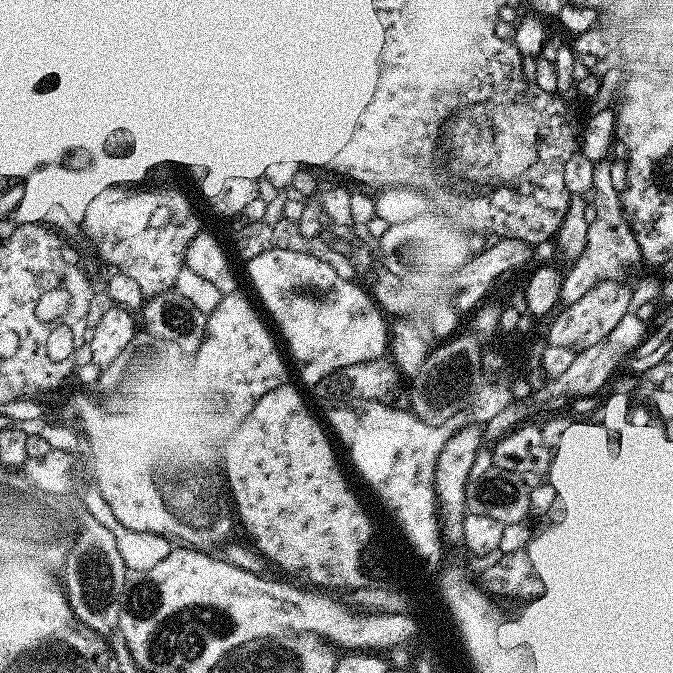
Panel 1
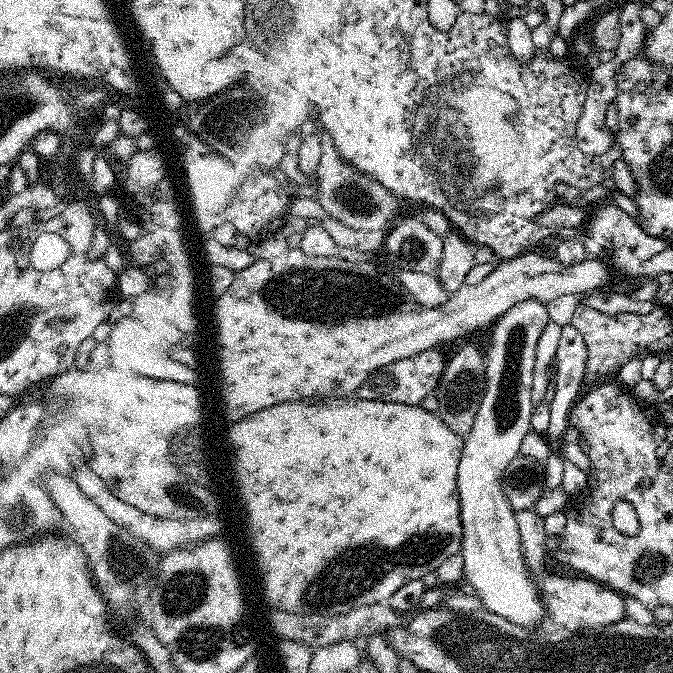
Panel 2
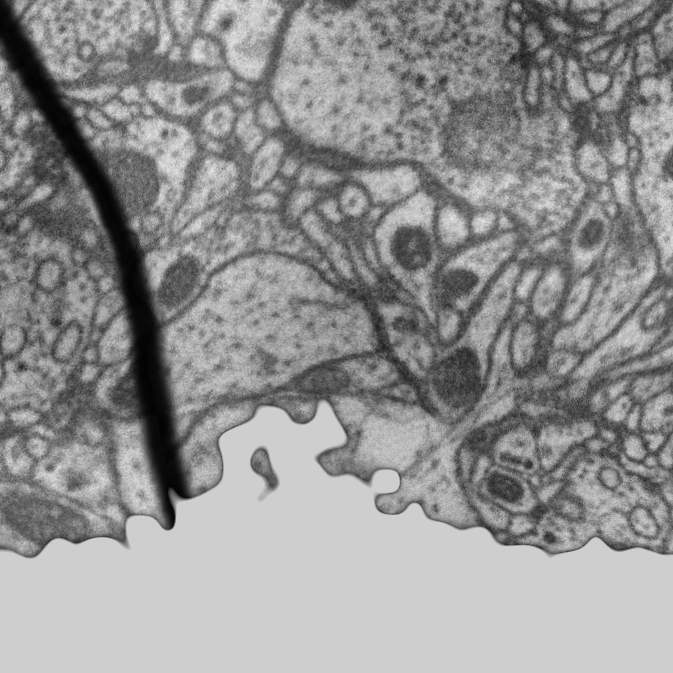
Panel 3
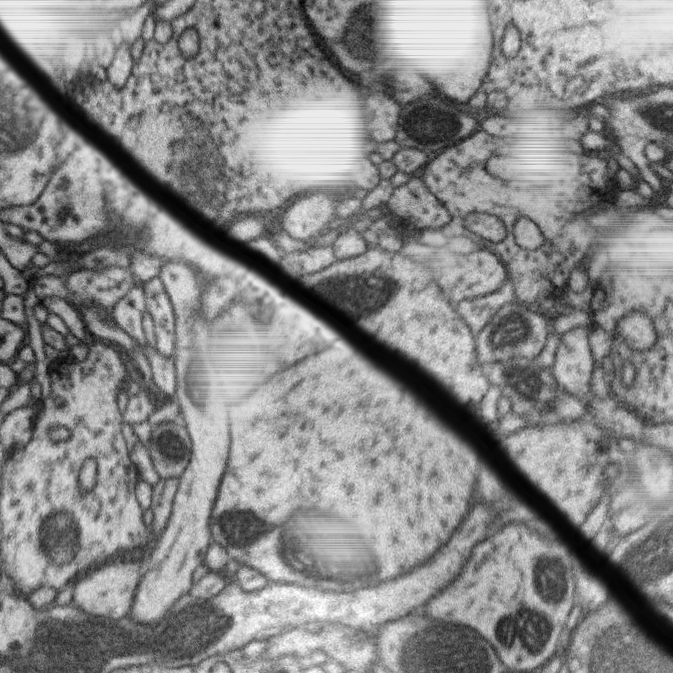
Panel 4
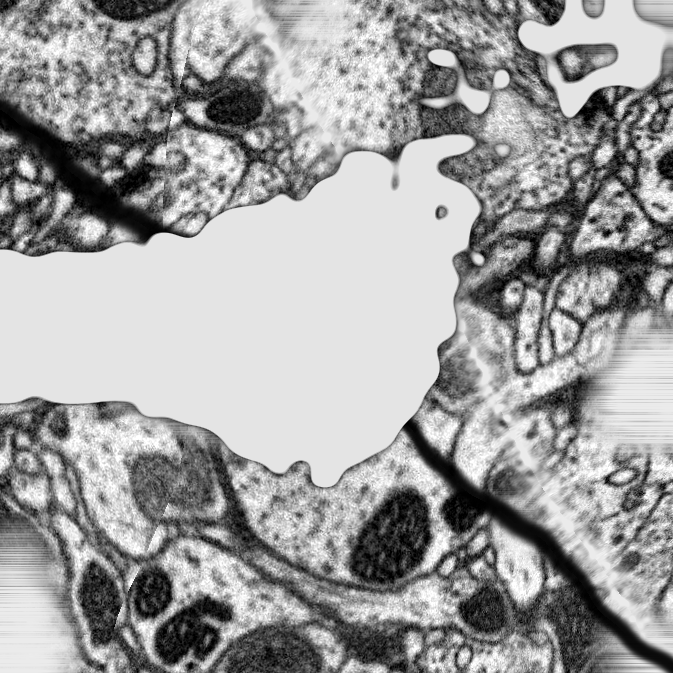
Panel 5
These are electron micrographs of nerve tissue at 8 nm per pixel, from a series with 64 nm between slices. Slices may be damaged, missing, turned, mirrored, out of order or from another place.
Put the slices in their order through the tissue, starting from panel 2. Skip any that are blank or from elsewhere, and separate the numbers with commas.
2, 4, 5, 1, 3

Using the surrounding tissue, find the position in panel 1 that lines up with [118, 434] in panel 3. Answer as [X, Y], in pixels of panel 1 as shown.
[105, 436]

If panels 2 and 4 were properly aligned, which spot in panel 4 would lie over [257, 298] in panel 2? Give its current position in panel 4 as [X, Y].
[405, 292]

